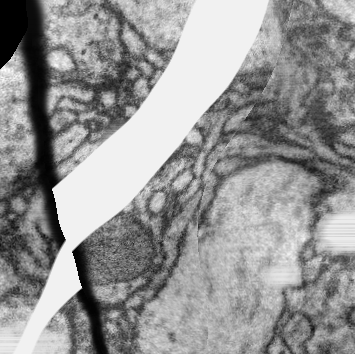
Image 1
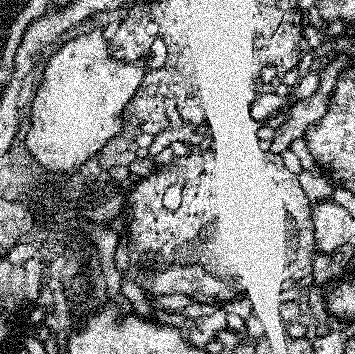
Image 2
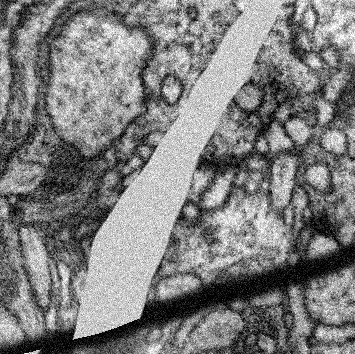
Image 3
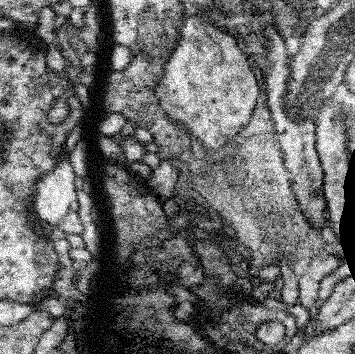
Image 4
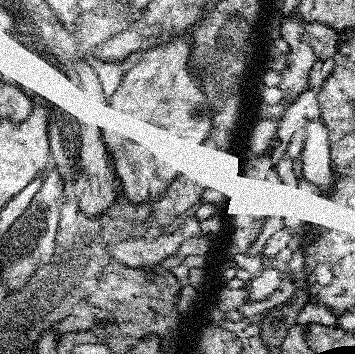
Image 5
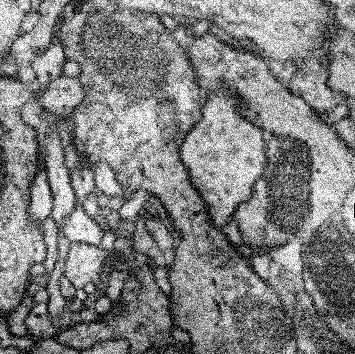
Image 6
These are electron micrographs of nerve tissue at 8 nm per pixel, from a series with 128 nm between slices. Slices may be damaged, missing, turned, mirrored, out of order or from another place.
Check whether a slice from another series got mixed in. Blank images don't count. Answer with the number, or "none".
none

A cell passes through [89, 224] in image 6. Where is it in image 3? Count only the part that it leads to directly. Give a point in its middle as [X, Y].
[283, 172]

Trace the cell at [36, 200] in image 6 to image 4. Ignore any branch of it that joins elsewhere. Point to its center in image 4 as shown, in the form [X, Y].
[53, 192]

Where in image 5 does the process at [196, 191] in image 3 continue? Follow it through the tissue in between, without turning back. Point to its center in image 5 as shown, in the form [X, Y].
[210, 228]

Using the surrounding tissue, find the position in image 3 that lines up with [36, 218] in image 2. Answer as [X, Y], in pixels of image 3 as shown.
[58, 176]

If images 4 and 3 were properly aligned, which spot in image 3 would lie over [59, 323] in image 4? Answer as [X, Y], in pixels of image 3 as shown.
[290, 340]

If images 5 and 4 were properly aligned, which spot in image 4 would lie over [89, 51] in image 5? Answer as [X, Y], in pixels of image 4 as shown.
[289, 52]

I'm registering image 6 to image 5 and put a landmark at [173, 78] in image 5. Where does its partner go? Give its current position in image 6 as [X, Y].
[209, 111]

